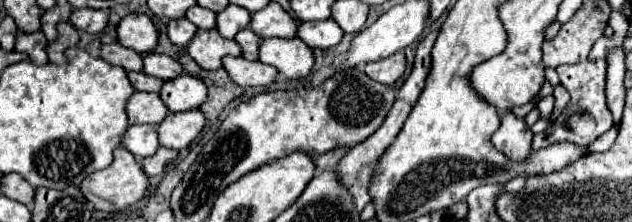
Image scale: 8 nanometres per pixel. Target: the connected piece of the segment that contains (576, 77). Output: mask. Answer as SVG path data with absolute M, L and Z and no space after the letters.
M600 59L600 61L584 61L578 65L560 65L556 71L560 75L560 83L570 93L570 101L560 113L560 117L544 133L534 135L532 147L548 147L558 141L572 141L572 143L582 143L584 147L588 147L594 139L598 139L602 133L606 133L614 125L610 109L606 105L606 95L604 95L606 61Z

